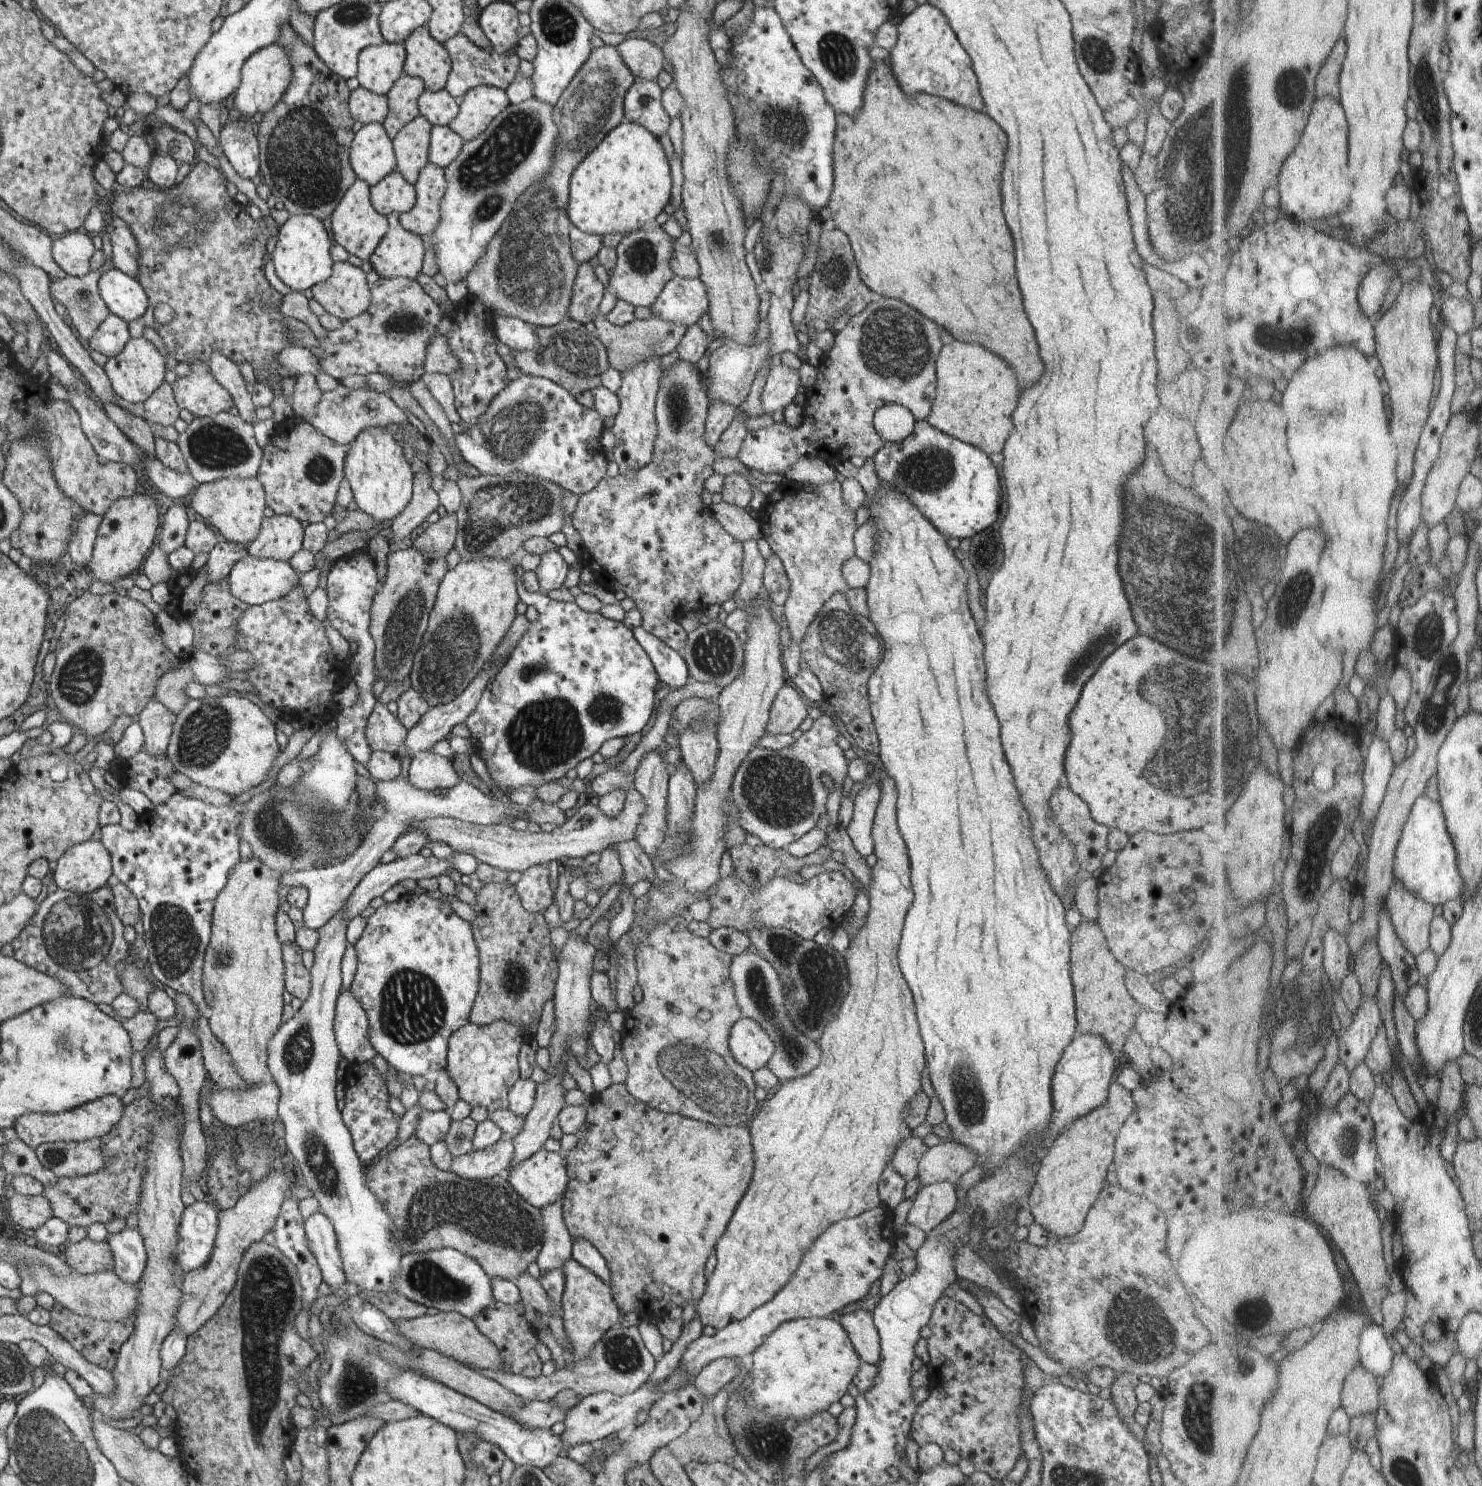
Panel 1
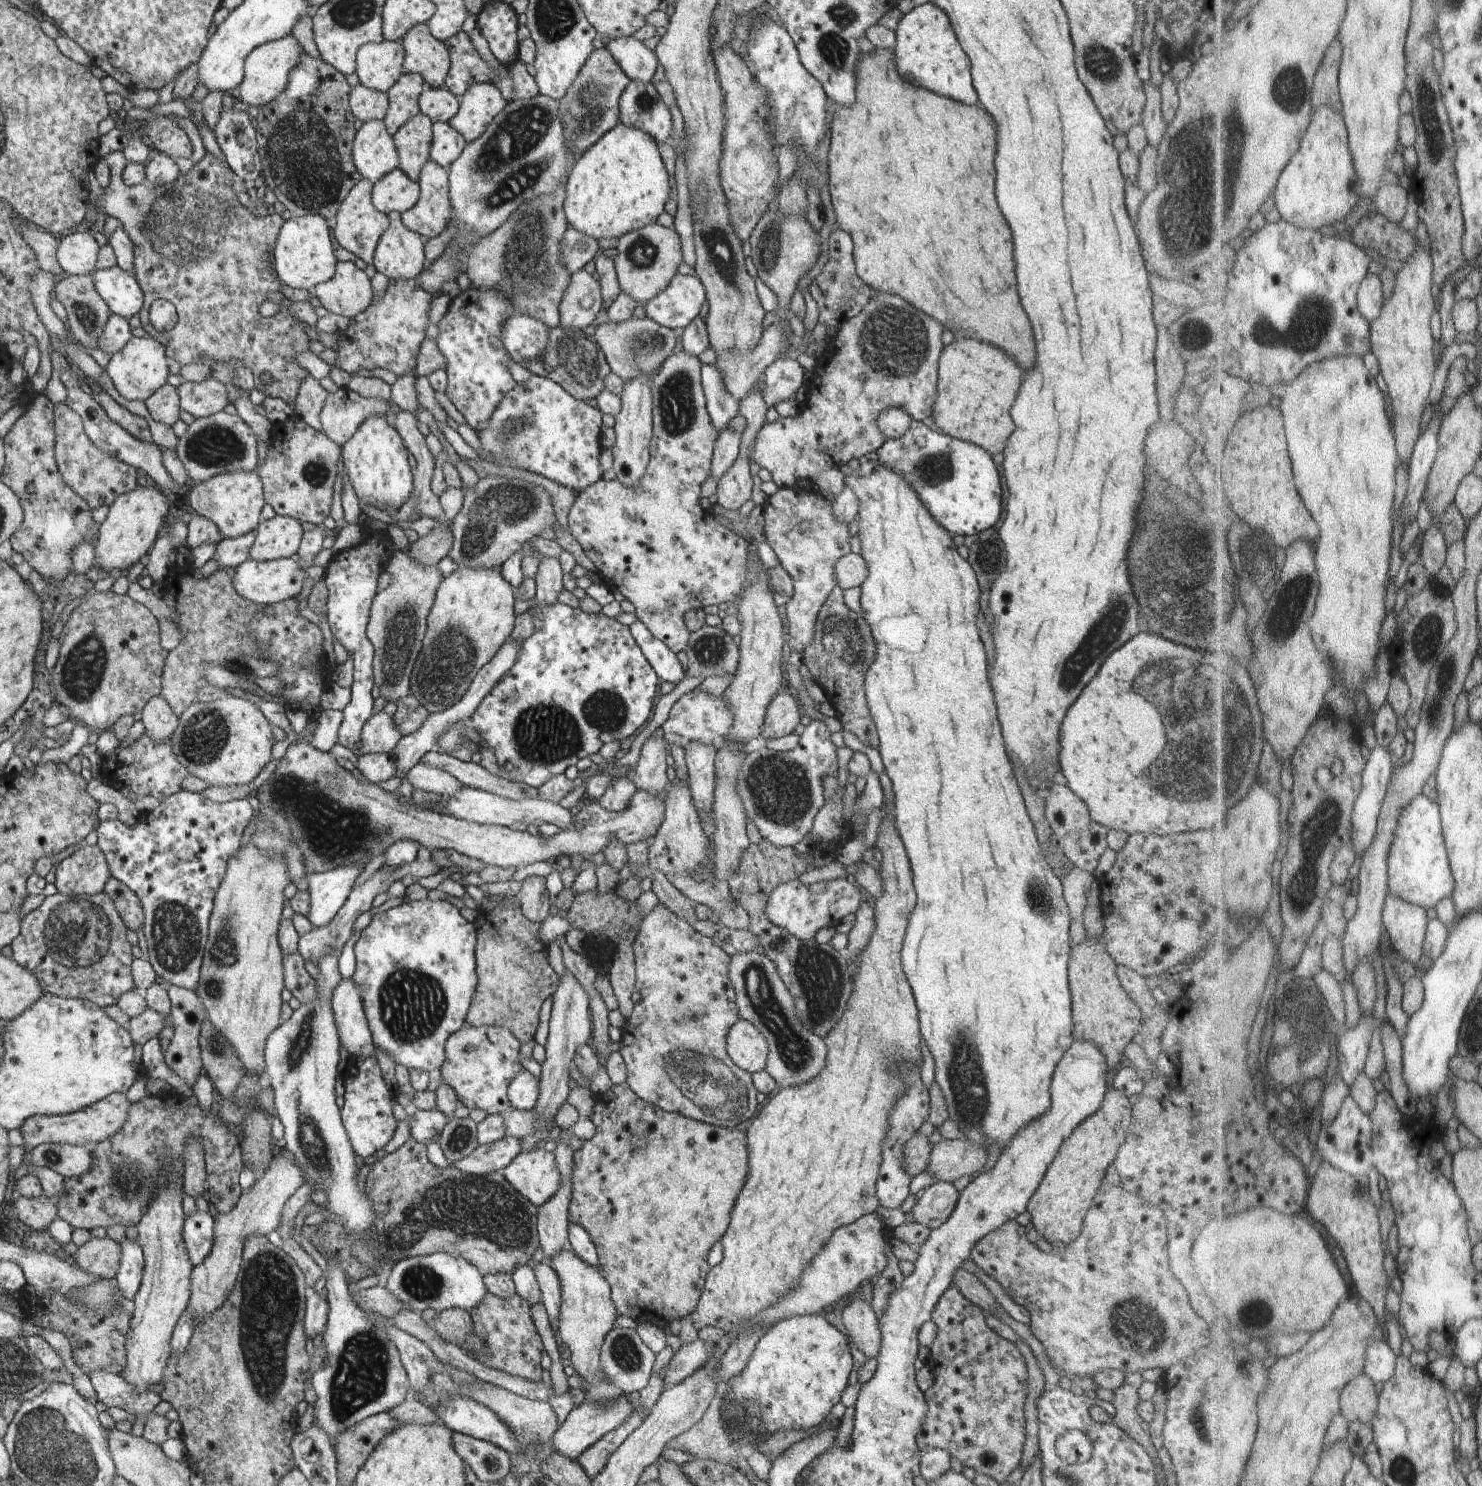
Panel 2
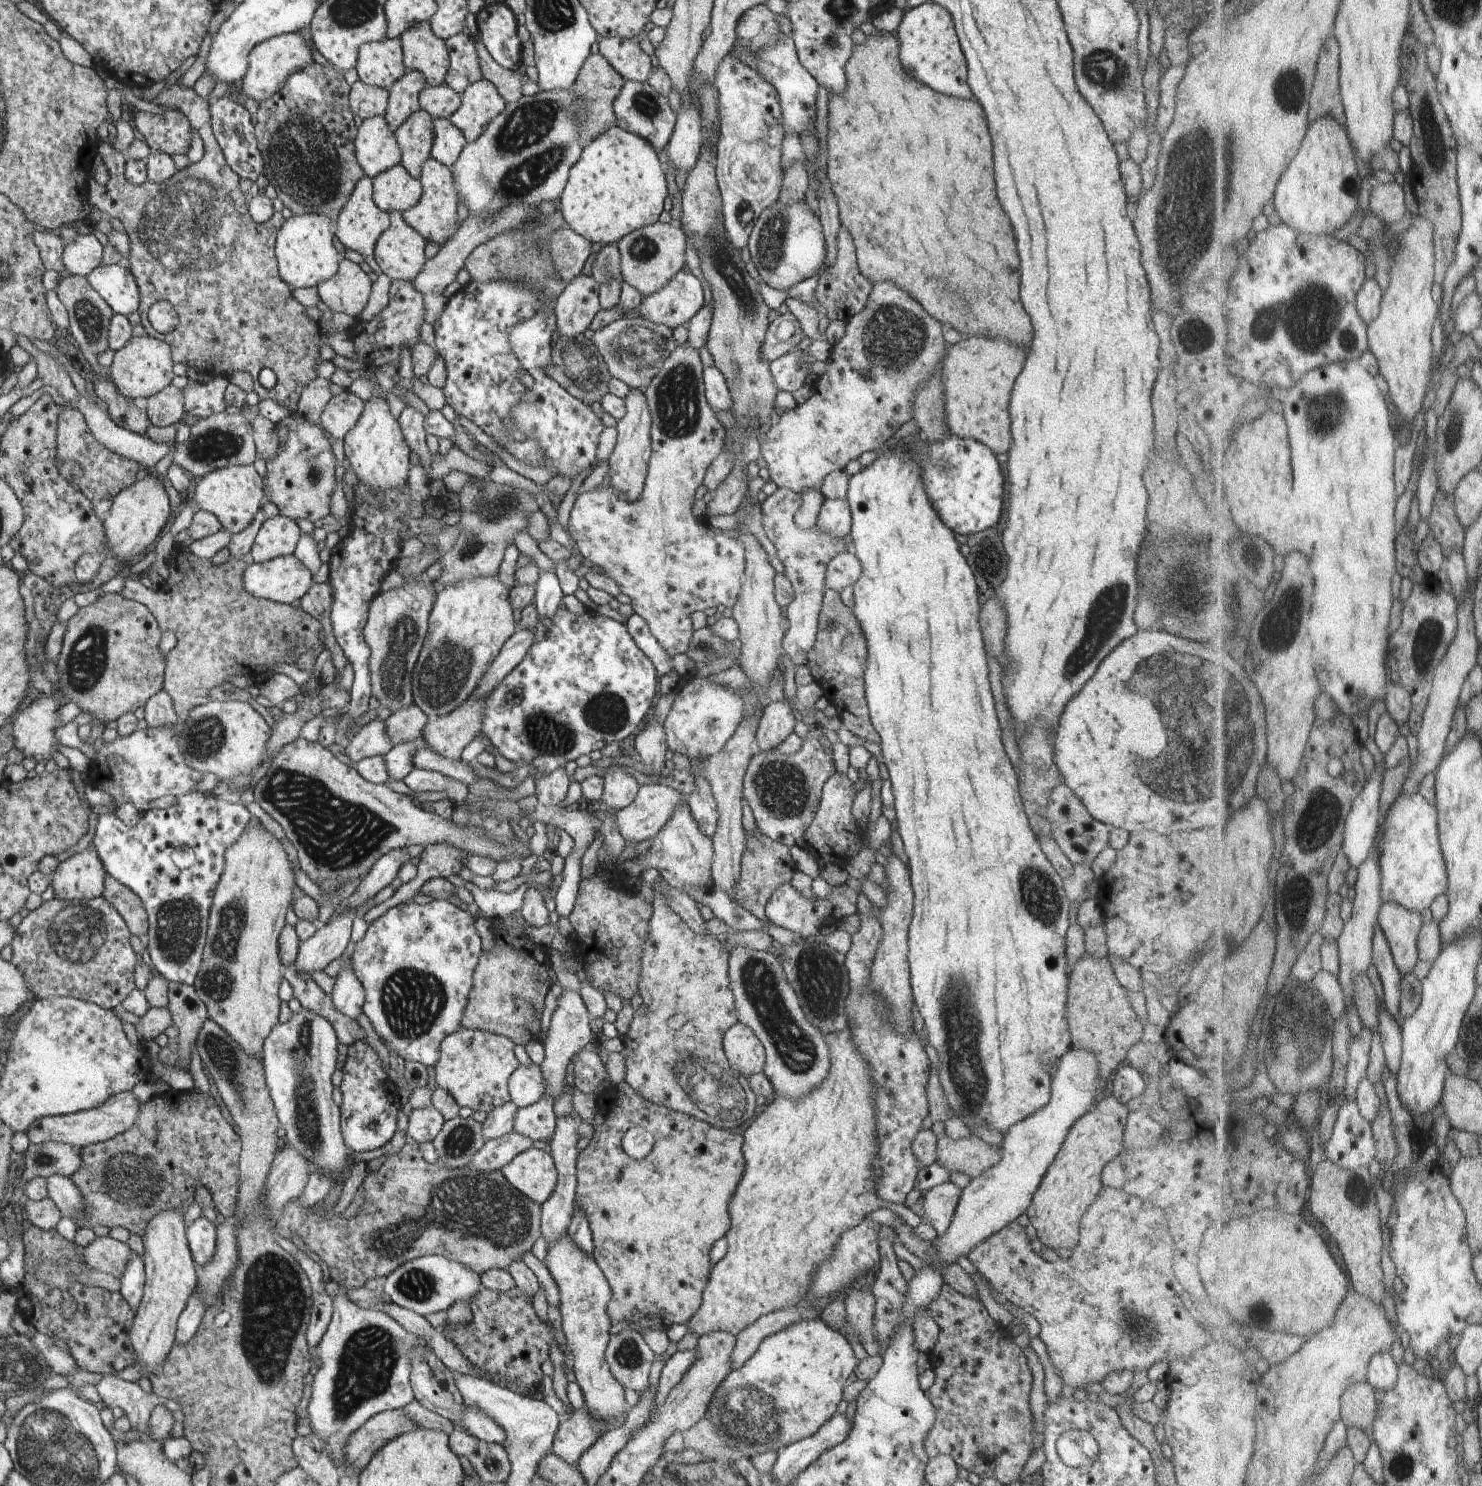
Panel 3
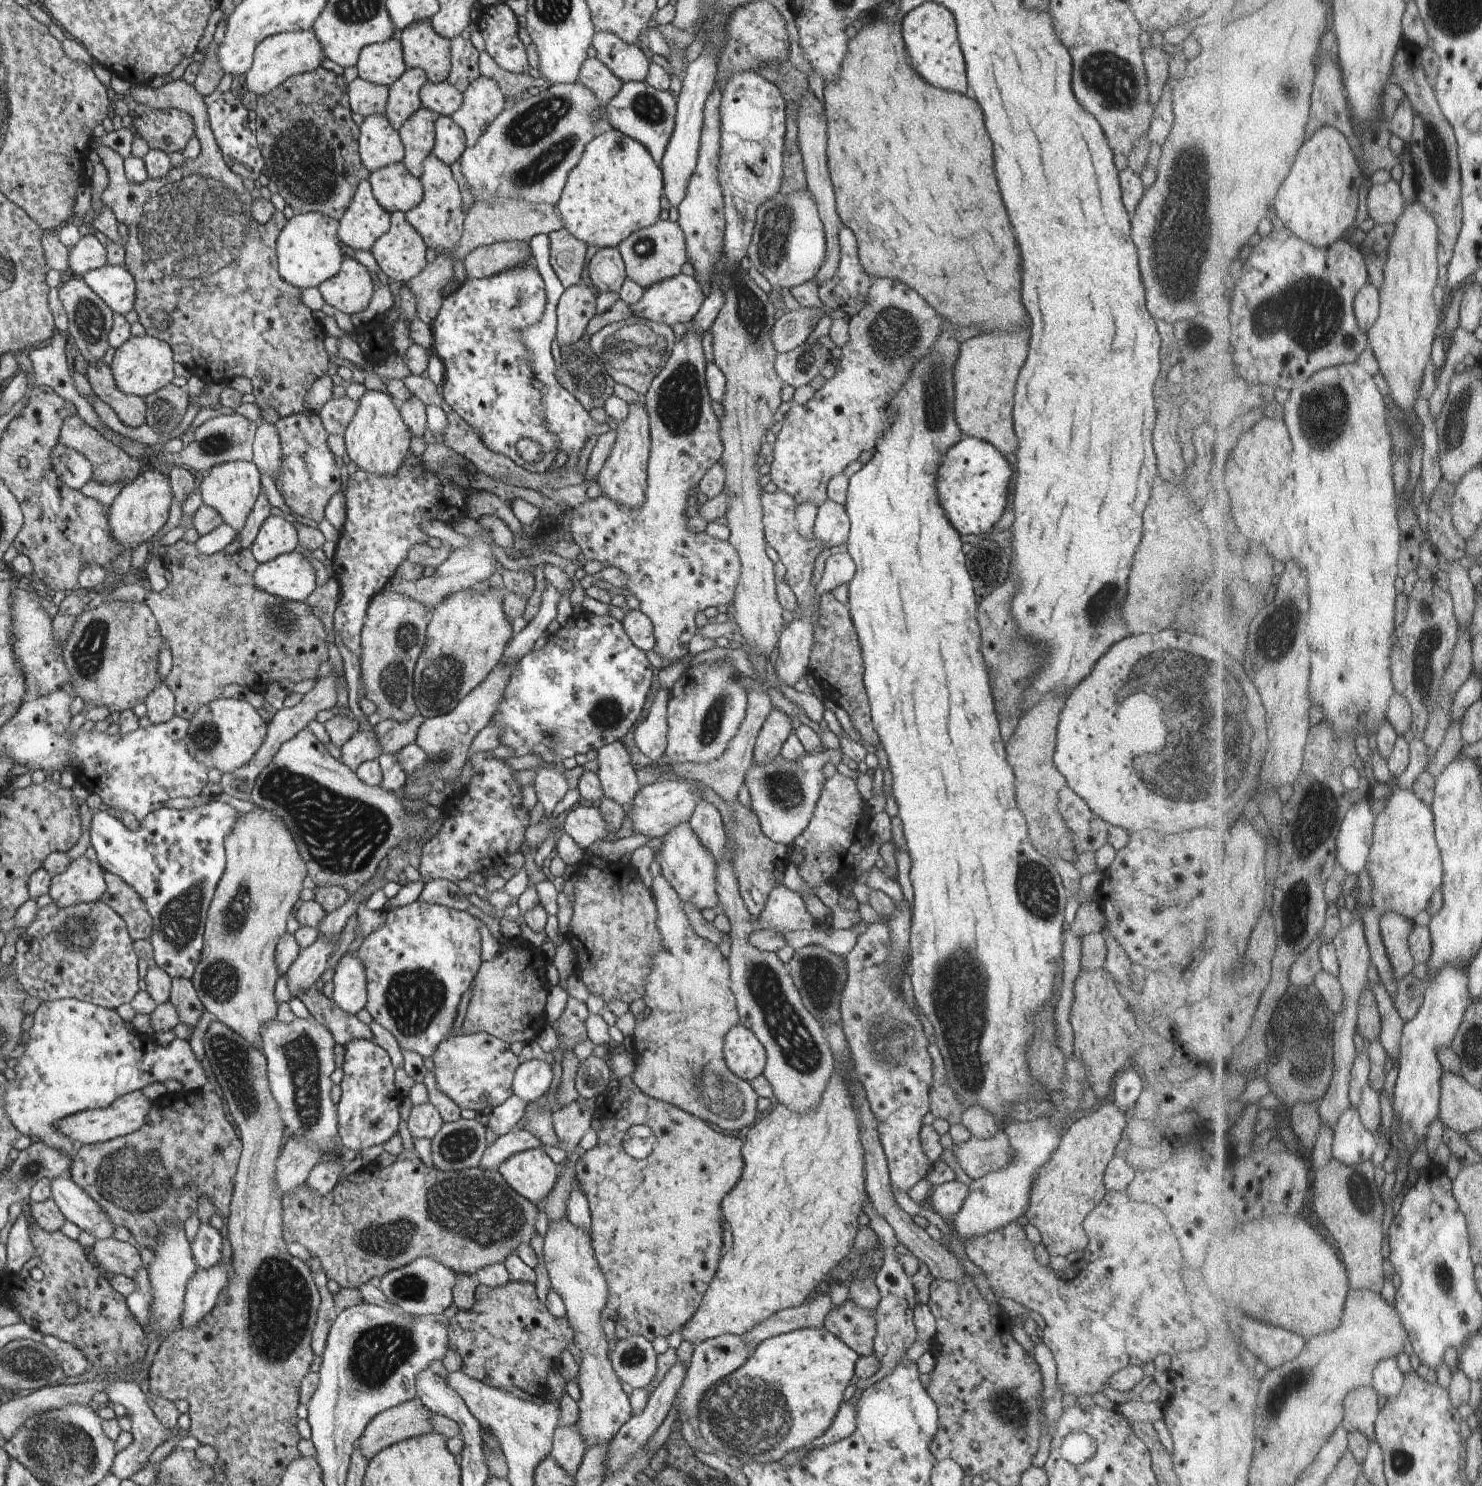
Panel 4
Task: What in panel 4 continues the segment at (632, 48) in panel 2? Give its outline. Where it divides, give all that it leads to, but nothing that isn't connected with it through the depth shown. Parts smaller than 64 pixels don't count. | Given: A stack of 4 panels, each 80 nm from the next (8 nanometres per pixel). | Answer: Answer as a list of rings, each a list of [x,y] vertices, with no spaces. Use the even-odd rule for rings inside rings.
[[[595,31],[591,47],[595,49],[597,60],[621,83],[645,80],[650,63],[637,46],[626,44],[611,32]]]

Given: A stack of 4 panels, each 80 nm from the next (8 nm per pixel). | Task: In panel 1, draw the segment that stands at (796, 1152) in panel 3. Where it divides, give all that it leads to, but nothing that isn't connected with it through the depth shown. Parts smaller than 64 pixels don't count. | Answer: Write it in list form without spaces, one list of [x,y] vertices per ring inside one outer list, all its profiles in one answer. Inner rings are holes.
[[[886,774],[885,779],[879,782],[879,786],[881,789],[880,797],[874,812],[872,829],[870,830],[874,842],[874,851],[872,853],[875,855],[876,862],[870,868],[871,882],[867,888],[869,896],[867,916],[864,917],[864,925],[856,931],[852,939],[849,939],[848,956],[844,959],[847,972],[849,972],[849,989],[845,998],[843,998],[843,1002],[841,1002],[841,1008],[839,1008],[837,1016],[825,1026],[821,1038],[817,1041],[818,1045],[821,1046],[821,1056],[816,1067],[803,1076],[781,1083],[777,1092],[771,1098],[762,1101],[761,1107],[756,1110],[756,1113],[749,1120],[750,1124],[747,1129],[750,1136],[750,1145],[752,1146],[754,1167],[746,1191],[733,1209],[723,1234],[714,1244],[716,1264],[711,1274],[709,1274],[709,1279],[704,1282],[704,1293],[700,1296],[695,1306],[695,1316],[698,1317],[703,1327],[710,1326],[718,1331],[731,1321],[744,1319],[752,1310],[771,1300],[777,1294],[777,1291],[780,1291],[785,1286],[789,1277],[792,1278],[792,1274],[799,1266],[804,1251],[830,1224],[841,1219],[859,1216],[863,1211],[881,1205],[877,1192],[880,1174],[884,1166],[889,1163],[889,1158],[891,1158],[896,1146],[911,1133],[911,1129],[908,1128],[906,1121],[902,1118],[902,1110],[921,1091],[919,1079],[921,1078],[921,1068],[925,1064],[925,1058],[923,1058],[925,1054],[923,1054],[923,1044],[921,1044],[921,1038],[919,1038],[919,1032],[917,1032],[915,1008],[913,1008],[913,1000],[911,1000],[912,994],[899,970],[896,952],[898,951],[900,941],[900,930],[902,929],[906,912],[912,905],[914,894],[910,883],[910,862],[896,823],[895,785]]]

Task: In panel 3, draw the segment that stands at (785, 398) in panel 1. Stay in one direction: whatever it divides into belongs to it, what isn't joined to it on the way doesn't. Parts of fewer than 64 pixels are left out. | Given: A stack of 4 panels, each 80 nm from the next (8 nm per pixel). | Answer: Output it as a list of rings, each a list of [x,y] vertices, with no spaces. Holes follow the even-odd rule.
[[[794,349],[770,362],[770,374],[779,391],[793,393],[803,384],[811,372],[809,360],[812,357],[806,351]]]

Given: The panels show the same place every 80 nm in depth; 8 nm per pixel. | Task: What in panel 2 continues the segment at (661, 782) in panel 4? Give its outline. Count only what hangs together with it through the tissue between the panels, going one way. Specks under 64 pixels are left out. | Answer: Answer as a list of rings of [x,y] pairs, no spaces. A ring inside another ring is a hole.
[[[310,741],[291,743],[285,750],[285,754],[278,760],[277,765],[269,778],[256,788],[256,798],[260,805],[269,807],[284,818],[290,828],[292,840],[298,845],[302,854],[304,870],[307,873],[320,873],[333,870],[337,867],[354,865],[355,863],[367,863],[373,856],[385,853],[386,848],[394,842],[412,840],[418,846],[431,849],[455,850],[471,859],[481,860],[486,865],[516,866],[516,868],[527,866],[532,862],[549,861],[565,855],[581,855],[584,858],[603,850],[604,846],[611,840],[620,840],[624,845],[630,845],[639,841],[650,840],[659,825],[664,819],[664,800],[667,789],[663,790],[663,796],[654,797],[645,789],[637,789],[629,799],[623,810],[605,810],[597,801],[591,800],[576,813],[574,826],[571,829],[562,829],[561,832],[550,837],[540,838],[539,834],[531,835],[527,831],[517,831],[499,825],[480,825],[463,819],[455,818],[453,815],[435,812],[431,809],[420,809],[409,804],[409,798],[402,798],[394,791],[387,792],[366,780],[357,780],[353,774],[344,769],[337,760],[328,752],[320,751],[311,746]],[[326,775],[338,775],[340,785],[338,789],[332,787]]]

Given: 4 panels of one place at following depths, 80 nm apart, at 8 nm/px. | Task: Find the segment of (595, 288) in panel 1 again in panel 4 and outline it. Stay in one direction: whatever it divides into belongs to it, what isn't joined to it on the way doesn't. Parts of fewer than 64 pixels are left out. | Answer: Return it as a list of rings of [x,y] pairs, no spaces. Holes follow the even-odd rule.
[[[582,281],[565,288],[556,305],[555,340],[559,347],[577,342],[595,314],[595,295]]]

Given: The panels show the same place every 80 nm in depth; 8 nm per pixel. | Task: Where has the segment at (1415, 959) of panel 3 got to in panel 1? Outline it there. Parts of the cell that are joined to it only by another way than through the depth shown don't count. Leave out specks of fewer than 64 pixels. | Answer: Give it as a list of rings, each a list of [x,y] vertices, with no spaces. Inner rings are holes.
[[[1398,879],[1394,882],[1386,900],[1386,908],[1393,919],[1397,934],[1401,937],[1403,944],[1415,955],[1430,949],[1433,929],[1432,922],[1435,916],[1435,905],[1425,902],[1415,893],[1406,888],[1406,885]]]

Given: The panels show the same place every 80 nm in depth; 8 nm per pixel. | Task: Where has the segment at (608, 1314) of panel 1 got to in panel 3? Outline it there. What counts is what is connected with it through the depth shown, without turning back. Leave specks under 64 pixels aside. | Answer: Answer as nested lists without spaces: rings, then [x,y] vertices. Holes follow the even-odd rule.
[[[566,1233],[549,1245],[546,1251],[544,1266],[557,1288],[561,1329],[567,1349],[573,1355],[572,1370],[583,1396],[582,1408],[593,1423],[602,1427],[601,1434],[613,1431],[623,1425],[629,1406],[623,1397],[624,1389],[612,1378],[604,1356],[611,1326],[606,1314],[606,1305],[610,1300],[607,1280],[595,1265],[592,1256],[580,1251]]]

